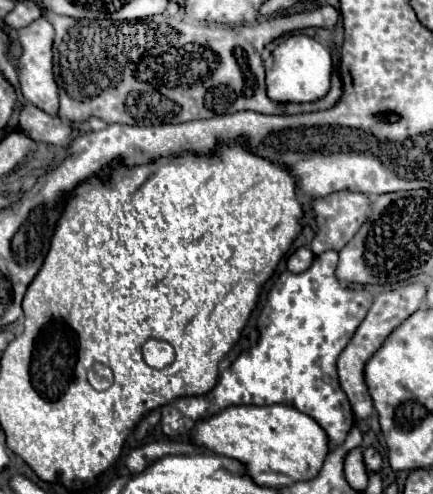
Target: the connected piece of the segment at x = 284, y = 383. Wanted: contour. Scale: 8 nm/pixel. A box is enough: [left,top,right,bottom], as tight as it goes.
[162,253,372,447]

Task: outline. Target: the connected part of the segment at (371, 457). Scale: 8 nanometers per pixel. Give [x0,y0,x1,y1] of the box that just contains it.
[364,447,382,473]

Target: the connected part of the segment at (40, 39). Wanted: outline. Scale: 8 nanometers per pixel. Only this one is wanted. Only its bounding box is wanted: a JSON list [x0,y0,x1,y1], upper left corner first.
[18,17,58,115]

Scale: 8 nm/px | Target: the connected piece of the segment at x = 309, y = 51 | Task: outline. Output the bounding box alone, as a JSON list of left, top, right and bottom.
[264,35,334,103]

